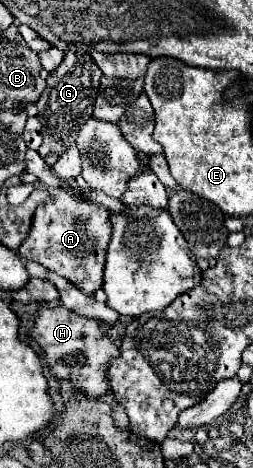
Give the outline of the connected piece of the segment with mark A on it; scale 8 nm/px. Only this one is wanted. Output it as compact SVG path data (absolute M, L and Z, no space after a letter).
M50 189L52 201L38 205L28 239L20 245L20 257L36 261L76 285L82 293L94 295L102 287L104 251L108 245L108 209L76 199L64 189Z

